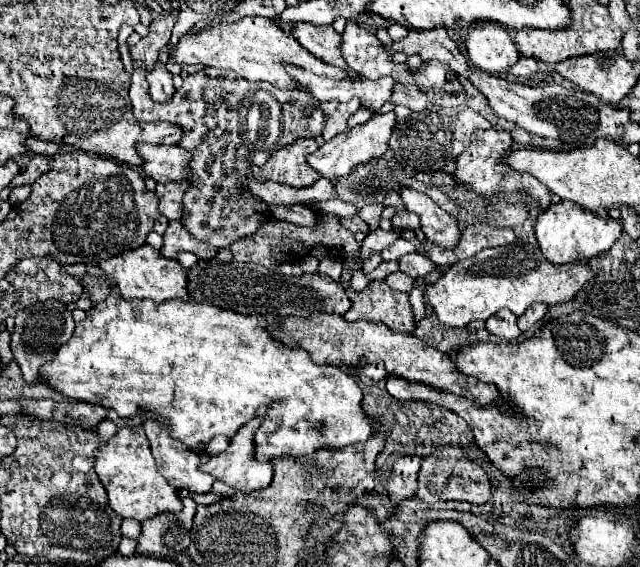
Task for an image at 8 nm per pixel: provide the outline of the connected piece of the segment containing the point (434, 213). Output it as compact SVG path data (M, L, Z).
M403 188L401 198L405 200L407 210L419 214L419 218L423 220L423 232L427 242L439 244L445 250L451 250L459 244L461 230L457 226L457 220L443 212L429 196L419 194L413 188Z

